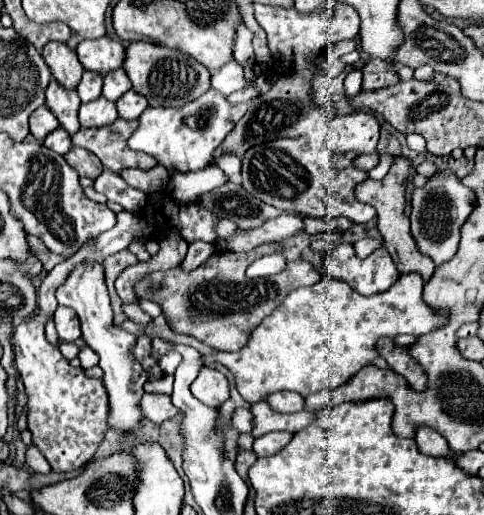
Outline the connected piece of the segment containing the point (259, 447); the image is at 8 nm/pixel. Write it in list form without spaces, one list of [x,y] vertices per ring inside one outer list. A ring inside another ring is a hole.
[[[262,435],[262,437],[258,437],[254,441],[254,453],[258,457],[274,455],[274,453],[278,453],[288,443],[288,440],[289,438],[286,435]]]

